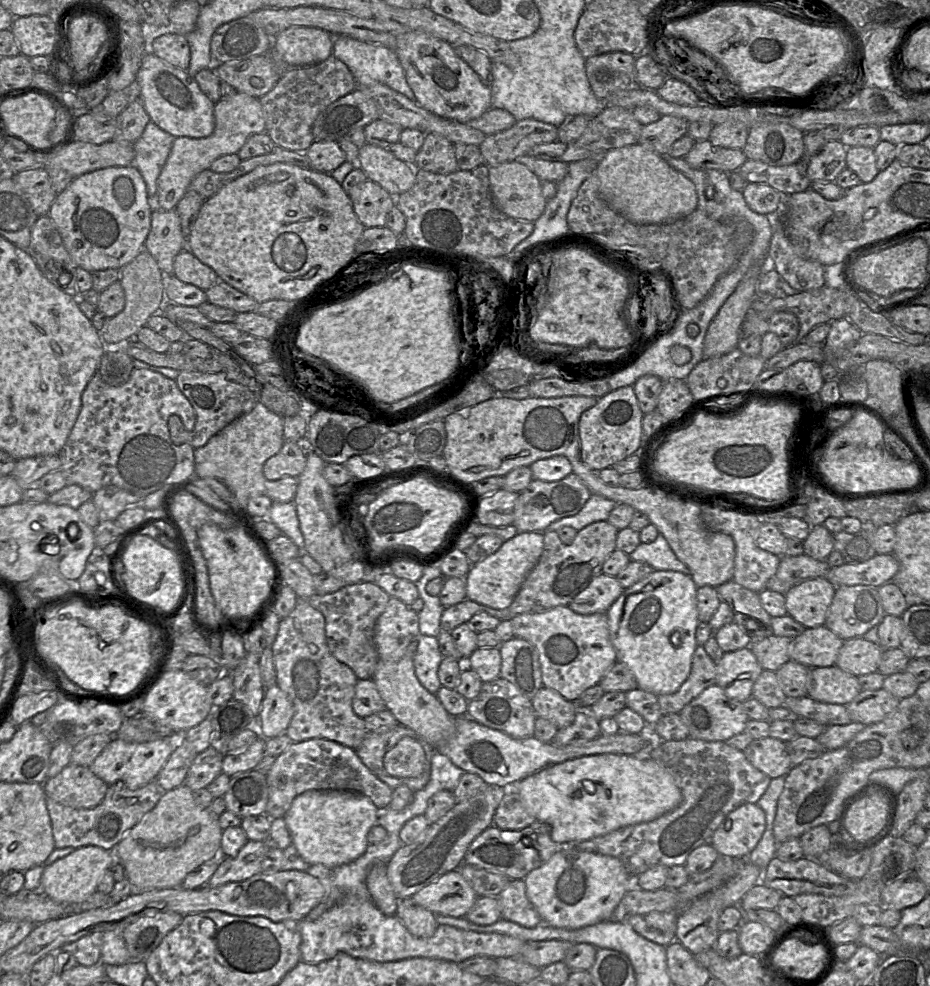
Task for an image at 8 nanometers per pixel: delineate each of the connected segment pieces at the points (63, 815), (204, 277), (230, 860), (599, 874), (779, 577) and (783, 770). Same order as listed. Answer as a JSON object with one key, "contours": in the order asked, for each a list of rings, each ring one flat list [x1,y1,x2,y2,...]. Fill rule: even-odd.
{"contours":[[[156,780,138,789,129,789,123,783,116,783,109,785,99,805,89,809,71,808,47,797,46,805,51,819,55,848,77,849,94,845,108,851,113,850,125,834,156,806,164,792,166,791]],[[187,248,179,252,173,260,173,273,180,281,207,291,219,281,215,271,202,263]],[[247,841,236,856,221,857,218,860,218,868,206,885,217,887,230,882,244,881,262,873,262,861,271,845,270,841]],[[572,845,566,846,564,849,554,853,551,858,542,866,532,870,527,874,524,881,526,884,526,895,529,901,532,903,534,908,537,910,539,915,542,918,542,924,547,924,556,928,566,928,566,929,579,929,586,926,594,925,600,923,602,921,606,921,610,919,615,908,620,903,623,896,630,890,630,885,636,884,636,877,638,876,630,876,626,871,622,862,613,856,602,855,598,853,588,852,588,851,580,851,574,848]],[[806,554,781,557,776,573,768,580,766,589,785,594,799,583,826,576,830,566,826,560,817,560]],[[777,738,754,739,743,753,755,768,771,779,785,777,792,768,786,742]]]}

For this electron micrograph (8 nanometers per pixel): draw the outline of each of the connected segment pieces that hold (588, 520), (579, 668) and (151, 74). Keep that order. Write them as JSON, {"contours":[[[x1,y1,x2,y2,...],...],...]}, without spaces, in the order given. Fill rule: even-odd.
{"contours":[[[592,494,583,508,574,516,569,516,551,523,544,531,558,531,562,527,572,527,577,531,599,521,607,521,617,503,603,496]],[[557,606,545,612,518,614,511,618,511,624,515,637,536,647,543,686,555,690,569,701,578,701,617,662,606,613,581,615,569,606]],[[153,53,143,56,136,77,137,95,150,120,176,137,204,138,214,131,214,104,187,70,174,67]]]}

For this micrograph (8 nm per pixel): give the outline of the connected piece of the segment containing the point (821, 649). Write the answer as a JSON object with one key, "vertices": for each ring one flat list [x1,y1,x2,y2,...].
{"vertices":[[825,625,806,628,792,639,789,649,790,660,809,668,833,666,844,641]]}

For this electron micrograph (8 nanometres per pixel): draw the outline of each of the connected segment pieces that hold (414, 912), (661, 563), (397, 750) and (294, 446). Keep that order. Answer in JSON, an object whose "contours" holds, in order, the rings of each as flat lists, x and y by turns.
{"contours":[[[411,898,398,900,395,915,403,923,406,929,416,937,431,937,438,926,436,915,415,904]],[[661,533,652,543,640,543,629,557,631,561,646,563,655,570,677,571,691,576,689,568,676,557]],[[403,737,384,756,384,767,394,777,418,777,426,761,423,747,410,737]],[[285,441,281,450,264,463,263,474,270,481,287,476,298,477,305,469,306,462,307,451,305,445]]]}

